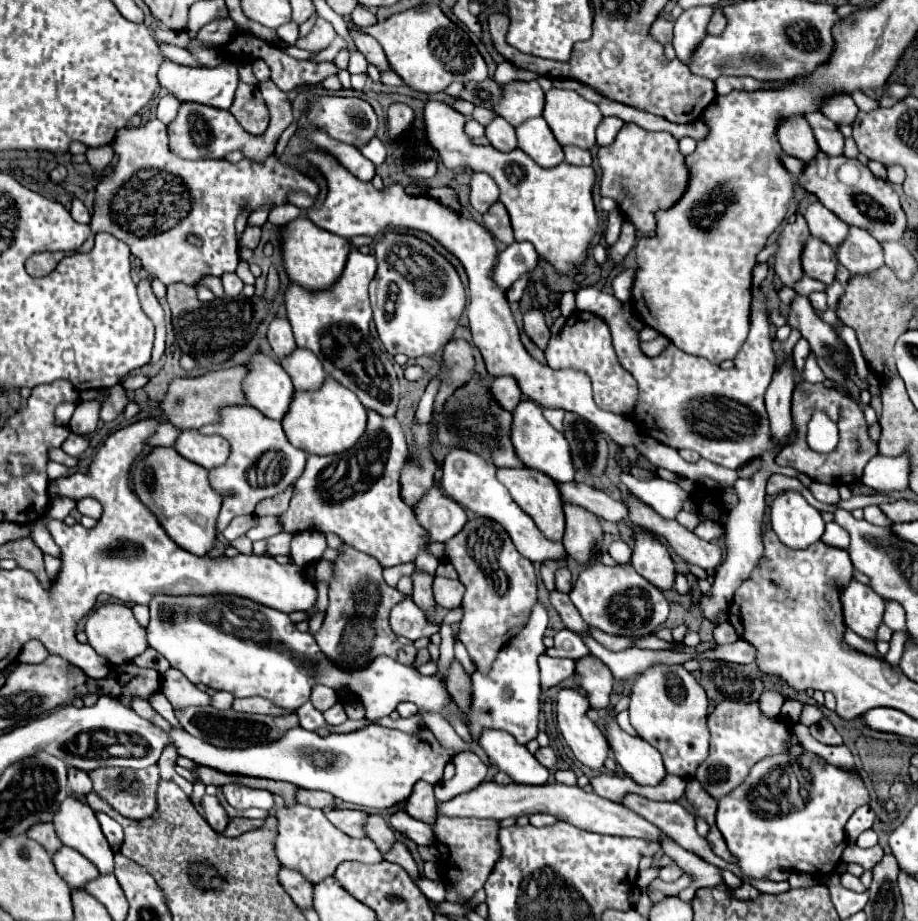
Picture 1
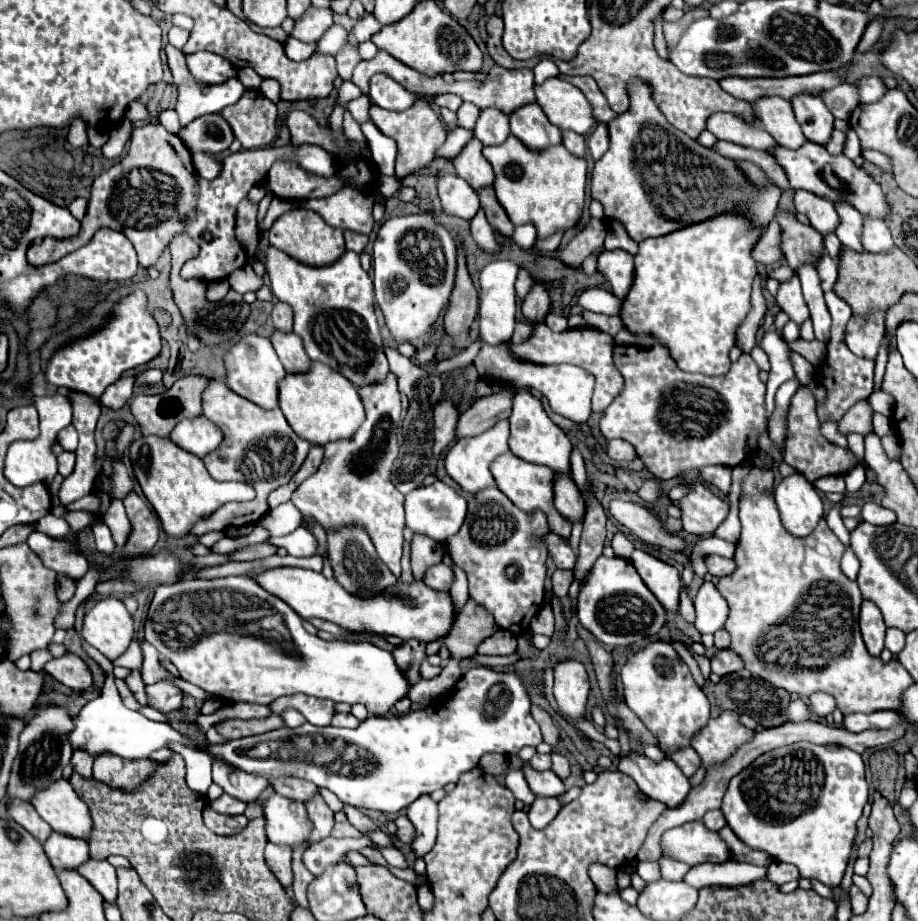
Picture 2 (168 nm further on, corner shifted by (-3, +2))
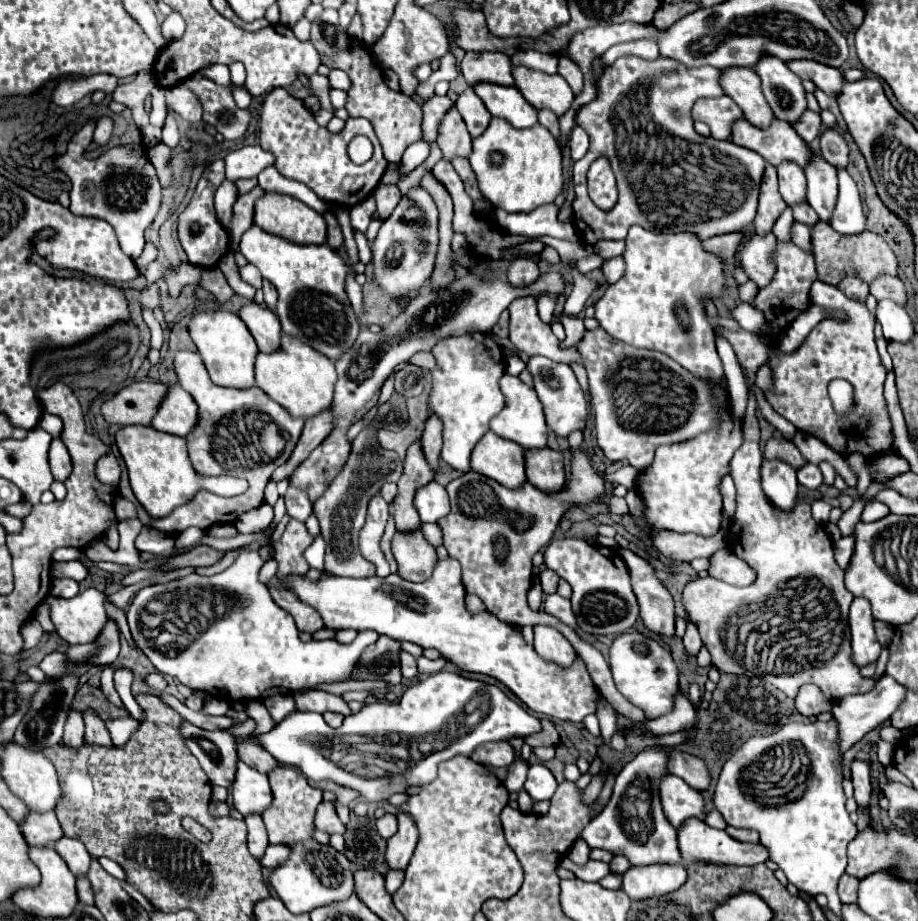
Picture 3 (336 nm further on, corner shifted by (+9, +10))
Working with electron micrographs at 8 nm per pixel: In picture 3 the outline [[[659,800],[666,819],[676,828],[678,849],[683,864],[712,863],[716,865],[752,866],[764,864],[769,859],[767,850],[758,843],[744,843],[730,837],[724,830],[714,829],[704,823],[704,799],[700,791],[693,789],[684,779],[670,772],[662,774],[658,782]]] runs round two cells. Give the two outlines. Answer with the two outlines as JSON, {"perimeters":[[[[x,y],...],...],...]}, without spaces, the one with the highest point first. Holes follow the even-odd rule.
{"perimeters":[[[[670,772],[662,774],[659,777],[658,792],[664,816],[674,828],[678,828],[690,817],[704,819],[706,811],[703,795],[681,777]]],[[[696,817],[685,819],[677,831],[678,849],[681,853],[683,864],[712,863],[716,865],[752,866],[764,864],[769,859],[767,850],[758,843],[744,843],[730,837],[724,830],[714,829]]]]}

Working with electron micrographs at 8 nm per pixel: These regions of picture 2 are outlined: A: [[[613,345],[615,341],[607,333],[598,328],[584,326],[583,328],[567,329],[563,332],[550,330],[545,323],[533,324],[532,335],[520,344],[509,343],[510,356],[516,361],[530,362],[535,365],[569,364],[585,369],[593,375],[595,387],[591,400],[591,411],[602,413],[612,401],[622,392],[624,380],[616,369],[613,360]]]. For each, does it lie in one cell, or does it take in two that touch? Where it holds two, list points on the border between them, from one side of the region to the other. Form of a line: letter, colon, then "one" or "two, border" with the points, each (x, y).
A: one

